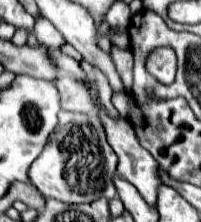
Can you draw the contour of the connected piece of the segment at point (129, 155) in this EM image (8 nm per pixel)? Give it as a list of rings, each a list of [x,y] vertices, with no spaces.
[[[95,97],[95,105],[99,107],[99,119],[107,133],[107,141],[111,143],[113,151],[119,157],[117,171],[139,189],[139,193],[143,195],[143,199],[149,205],[155,205],[157,187],[161,185],[159,175],[157,175],[159,163],[155,163],[151,153],[141,147],[141,143],[137,141],[137,135],[131,127],[131,121],[109,117],[105,113],[105,107],[101,105],[99,97]]]

